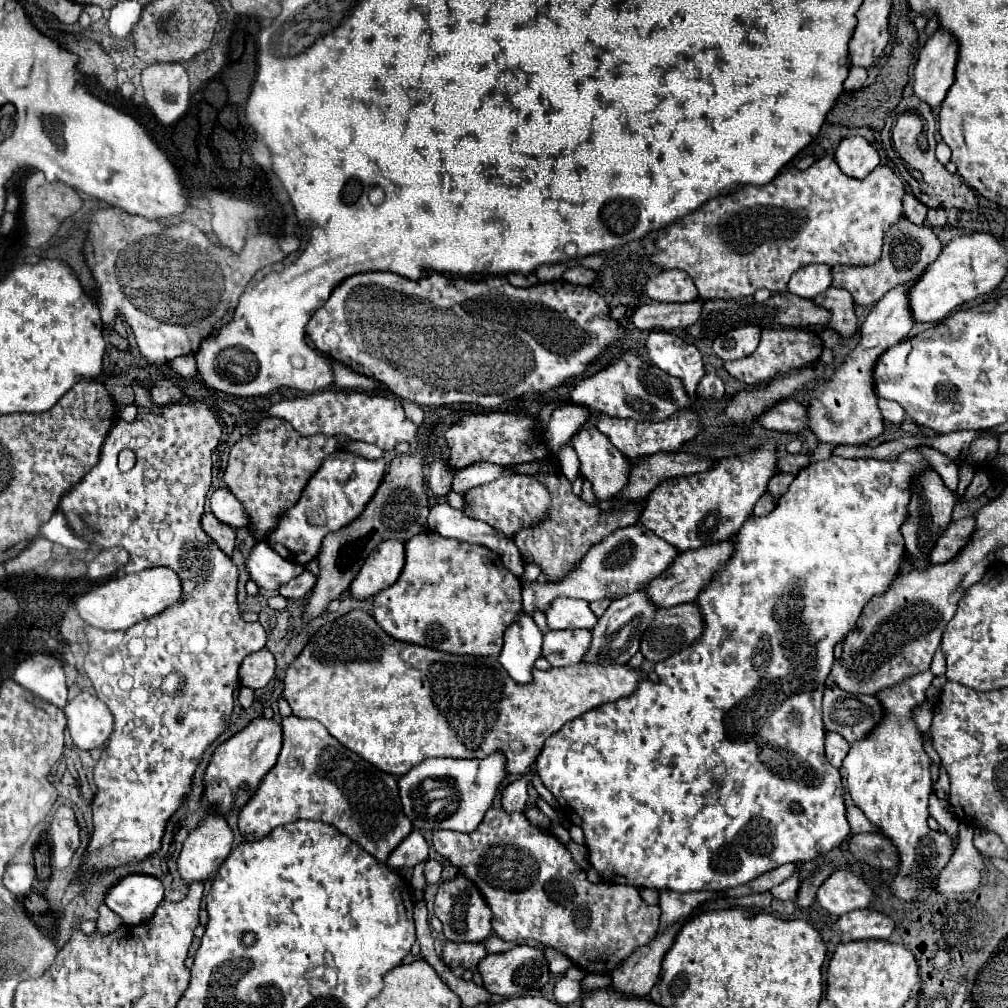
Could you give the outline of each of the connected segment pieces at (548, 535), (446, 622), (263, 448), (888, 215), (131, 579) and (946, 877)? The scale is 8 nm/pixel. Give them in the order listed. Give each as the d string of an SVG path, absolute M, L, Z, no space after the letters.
M539 474L539 480L545 482L545 486L551 490L551 514L535 528L525 528L523 532L517 532L513 540L523 560L537 564L549 582L561 582L575 570L579 560L583 560L593 544L599 544L599 540L615 532L617 528L635 524L639 520L639 508L633 506L623 508L617 514L601 514L597 504L587 504L571 492L571 482L565 476L555 478Z
M425 530L405 542L407 558L399 580L373 598L373 618L395 640L449 654L499 656L503 630L523 612L521 580L485 546L443 538Z
M263 418L259 422L259 426L249 434L243 436L229 454L229 464L225 470L225 484L227 488L235 494L235 498L239 498L239 502L243 504L247 516L249 516L249 530L253 534L253 538L257 542L267 540L269 532L275 530L275 524L279 524L279 516L283 516L283 512L287 512L291 506L297 504L303 486L307 484L307 480L311 478L311 474L319 468L321 460L325 456L329 456L331 452L335 452L339 448L339 440L333 436L301 436L295 432L295 428L291 428L291 424L287 424L287 420L283 418Z
M823 156L807 170L783 170L765 186L745 186L735 194L717 196L703 204L699 212L687 214L673 224L647 234L641 244L651 262L687 272L693 278L701 300L753 296L759 288L767 288L775 294L785 292L791 274L807 264L875 264L881 256L887 228L893 228L905 218L903 196L905 184L891 166L881 164L863 180L855 180L843 176L839 164L831 156Z
M147 568L137 574L125 574L121 578L109 580L103 586L83 594L77 602L75 608L79 616L93 628L99 630L127 630L135 626L137 622L149 620L169 606L177 604L181 600L181 580L171 568Z
M967 824L959 826L961 842L951 856L947 868L939 874L937 890L941 894L961 894L975 892L983 886L983 878L987 876L987 866L983 856L973 846L973 830Z

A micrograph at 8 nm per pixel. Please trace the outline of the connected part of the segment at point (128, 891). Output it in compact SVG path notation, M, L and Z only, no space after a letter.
M127 874L115 882L107 894L105 904L117 912L125 924L147 922L163 900L163 884L149 874Z

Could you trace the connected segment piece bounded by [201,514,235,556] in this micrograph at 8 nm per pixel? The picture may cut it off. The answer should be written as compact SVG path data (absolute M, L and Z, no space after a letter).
M205 514L205 516L201 518L201 526L203 526L205 534L207 534L209 538L213 538L215 544L217 544L227 556L231 556L233 544L235 544L235 530L233 530L231 526L227 526L227 524L221 524L213 514Z

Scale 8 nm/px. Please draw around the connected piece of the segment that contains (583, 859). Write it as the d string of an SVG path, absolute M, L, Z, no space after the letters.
M567 842L565 844L565 848L573 854L573 860L581 866L581 868L589 868L589 860L587 860L587 848L583 848L581 844L577 844L577 842Z

